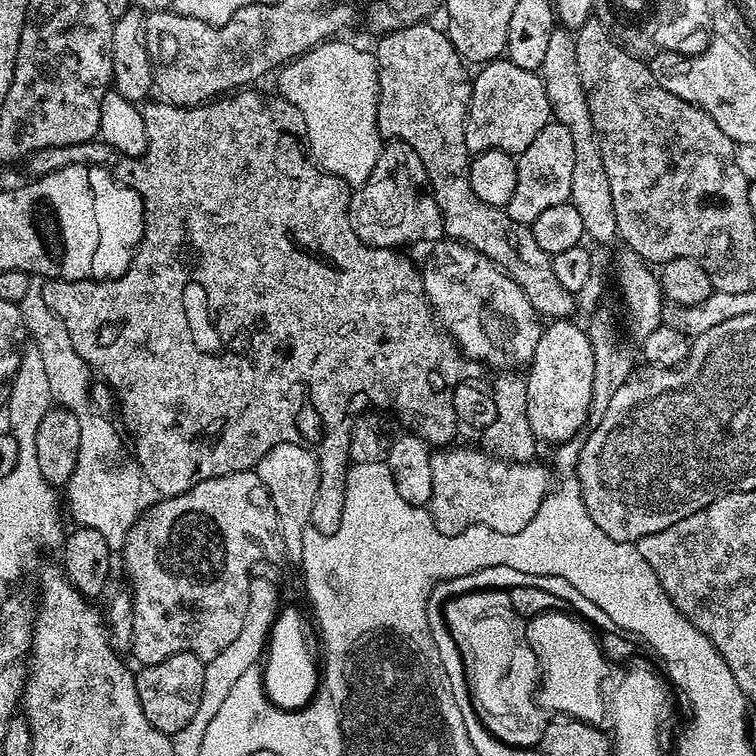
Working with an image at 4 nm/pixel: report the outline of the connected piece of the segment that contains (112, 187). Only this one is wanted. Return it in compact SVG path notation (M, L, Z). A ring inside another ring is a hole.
M91 167L88 181L91 186L94 220L98 225L98 244L95 248L91 277L96 280L117 280L132 264L136 249L144 236L144 203L131 185L114 180L107 167Z

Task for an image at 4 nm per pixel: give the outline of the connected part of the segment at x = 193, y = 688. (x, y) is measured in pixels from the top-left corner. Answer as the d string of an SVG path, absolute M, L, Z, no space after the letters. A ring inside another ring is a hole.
M179 652L157 664L145 664L135 673L138 702L142 702L142 714L150 726L174 734L194 718L198 702L202 702L204 666L205 661L194 654Z

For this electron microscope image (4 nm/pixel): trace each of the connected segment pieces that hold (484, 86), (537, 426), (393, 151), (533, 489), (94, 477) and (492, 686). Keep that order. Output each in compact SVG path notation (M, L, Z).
M497 58L481 67L472 80L472 97L466 118L466 150L481 152L525 152L553 119L546 86L536 72L522 70L507 58Z
M556 318L552 324L543 329L538 342L538 350L534 350L534 358L526 368L528 381L528 401L526 414L530 418L530 430L537 441L549 440L552 446L563 443L581 431L580 427L588 424L588 411L590 410L591 390L594 379L594 351L587 331L575 324L572 318Z
M397 139L381 147L380 158L388 172L373 175L368 183L359 185L351 193L348 217L354 234L358 234L363 244L397 250L403 249L403 244L416 244L419 240L435 241L441 235L442 221L438 202L428 189L430 181L422 158L418 158L405 140Z
M448 446L431 453L433 494L430 511L436 529L453 536L475 524L484 524L499 532L517 532L526 527L538 512L538 506L548 497L553 473L537 462L497 460L479 447L456 447Z
M34 282L30 290L26 290L26 298L22 298L19 304L20 316L24 320L24 332L38 346L53 401L59 402L78 417L80 445L74 472L70 474L66 485L68 508L79 527L98 530L98 534L106 538L109 549L120 550L124 547L129 529L136 524L142 511L140 466L130 458L129 453L128 456L124 453L125 441L118 428L116 433L115 426L104 416L88 416L88 383L94 380L93 373L88 363L74 350L66 322L62 322L62 318L58 318L58 314L46 306L40 289L41 285Z
M507 591L461 592L445 602L444 616L452 616L452 627L449 630L468 674L468 691L472 693L476 711L490 734L513 748L535 749L546 723L545 713L537 699L542 671L540 661L536 659L535 652L527 641L525 621L515 612Z

